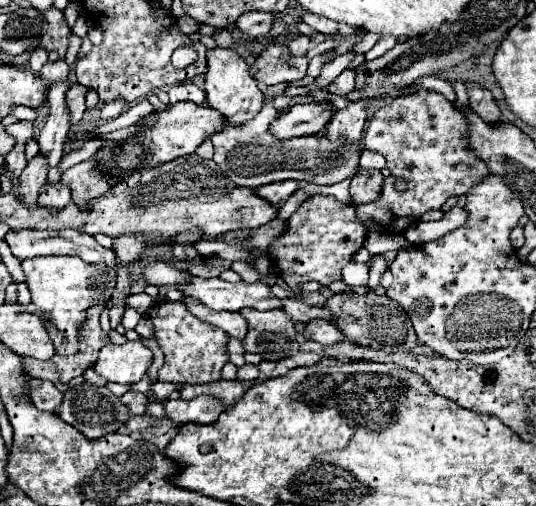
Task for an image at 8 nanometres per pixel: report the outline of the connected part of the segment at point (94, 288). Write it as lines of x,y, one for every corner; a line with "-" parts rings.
42,256
22,261
22,271
32,293
32,303
46,313
46,321
66,333
68,343
78,345
80,331
86,321
86,309
106,303
116,285
116,273
86,263
76,256

